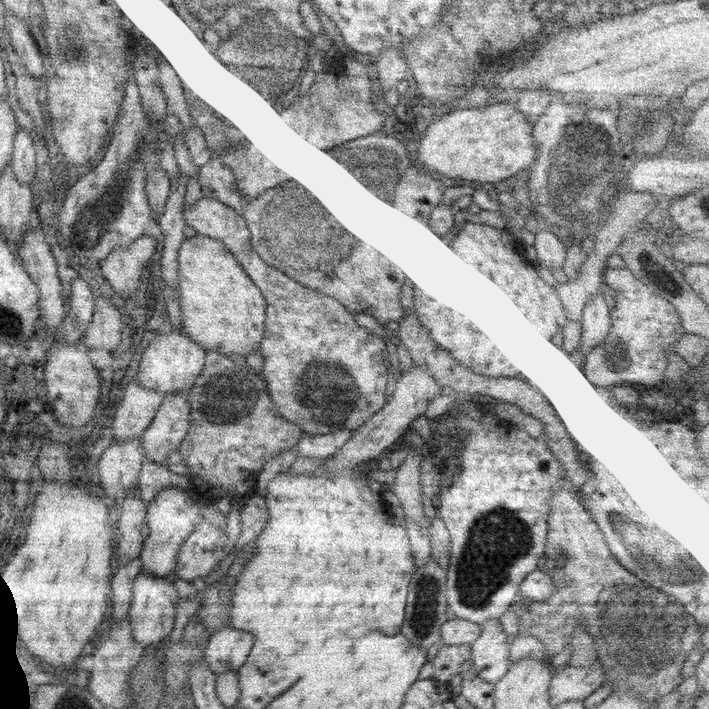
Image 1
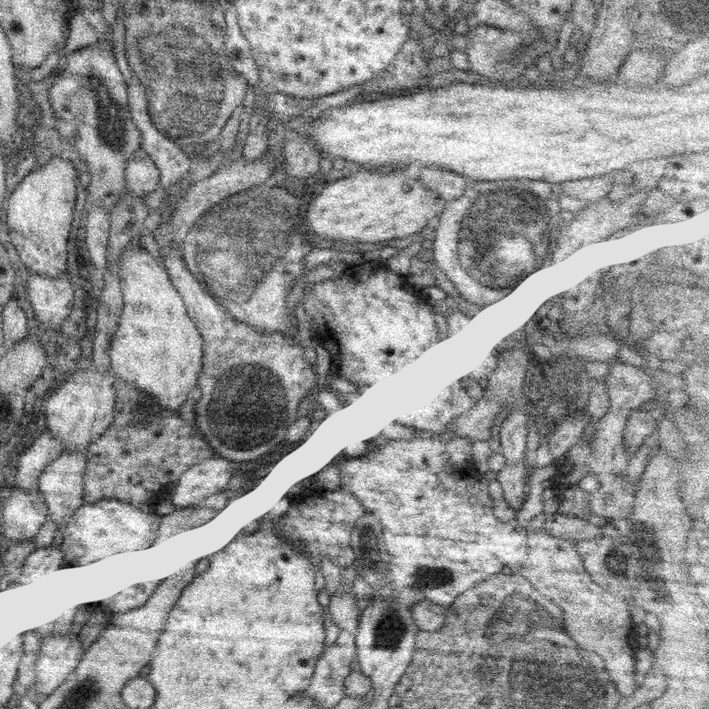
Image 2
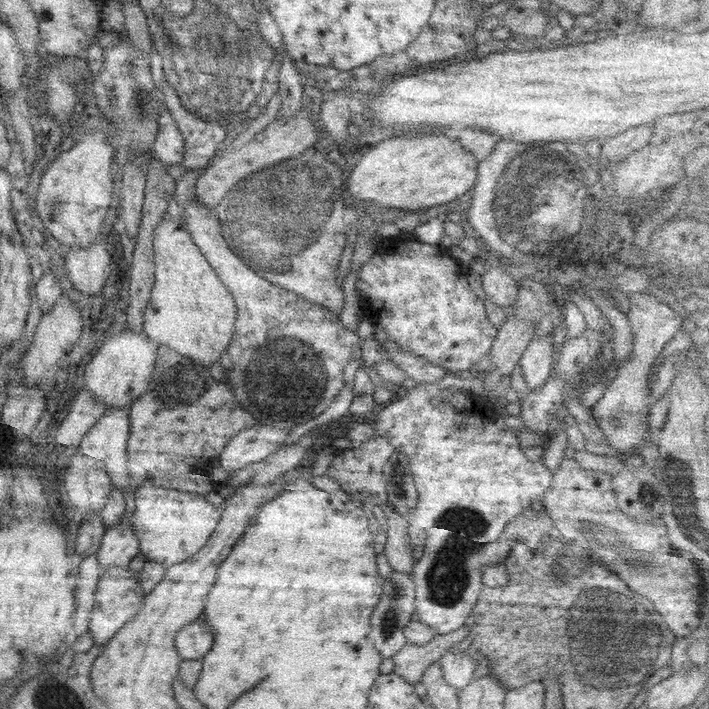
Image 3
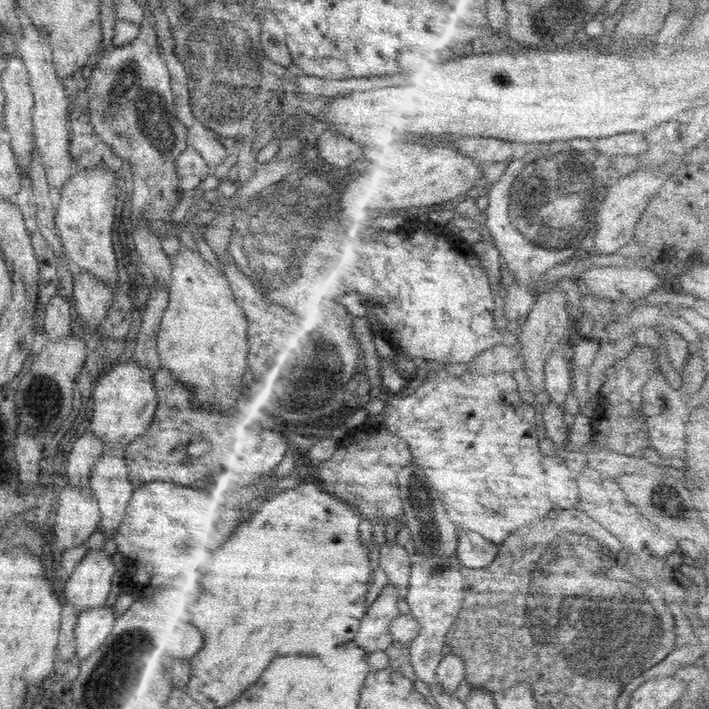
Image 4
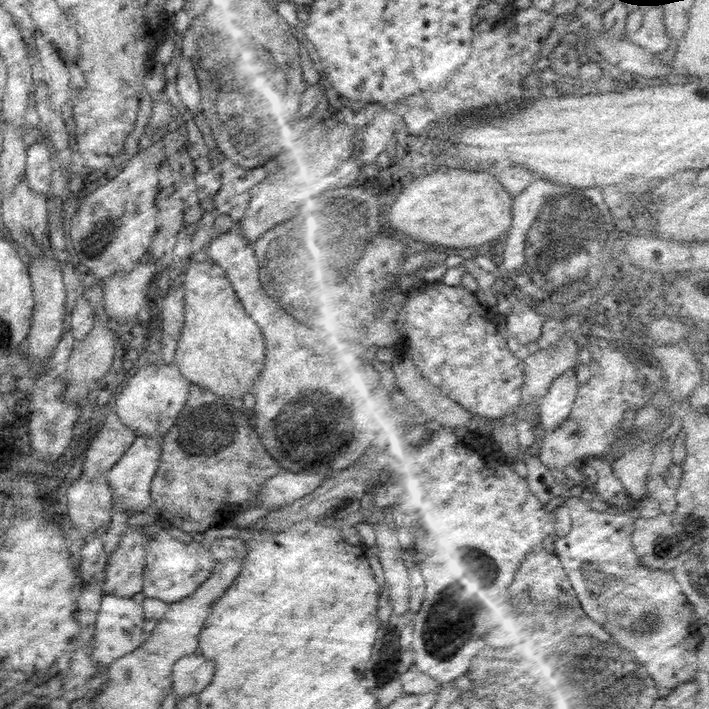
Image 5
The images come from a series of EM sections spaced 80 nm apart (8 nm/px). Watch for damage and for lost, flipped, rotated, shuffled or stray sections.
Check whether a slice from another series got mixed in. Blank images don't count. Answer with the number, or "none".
none

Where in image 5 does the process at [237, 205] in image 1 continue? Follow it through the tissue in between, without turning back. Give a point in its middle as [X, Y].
[231, 202]

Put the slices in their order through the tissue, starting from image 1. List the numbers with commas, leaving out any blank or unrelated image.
1, 5, 3, 2, 4

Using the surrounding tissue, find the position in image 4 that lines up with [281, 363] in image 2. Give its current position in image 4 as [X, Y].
[333, 328]

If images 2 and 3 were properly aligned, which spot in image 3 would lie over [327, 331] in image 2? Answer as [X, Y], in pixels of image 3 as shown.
[367, 303]

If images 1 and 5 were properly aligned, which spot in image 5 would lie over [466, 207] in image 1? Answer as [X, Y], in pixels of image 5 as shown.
[438, 268]

